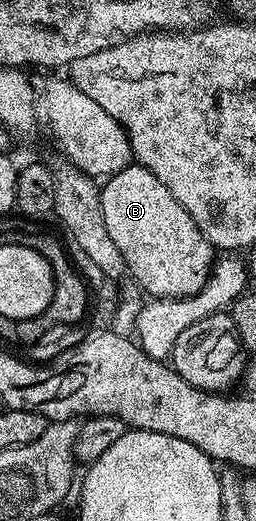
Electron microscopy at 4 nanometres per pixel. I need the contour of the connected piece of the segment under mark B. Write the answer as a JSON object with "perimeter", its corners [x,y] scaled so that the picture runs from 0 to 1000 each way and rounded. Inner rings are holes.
{"perimeter":[[[512,313],[422,340],[391,355],[391,388],[430,459],[477,482],[512,537],[535,539],[582,572],[738,570],[801,547],[828,524],[836,474],[742,420],[727,397],[582,324]]]}

